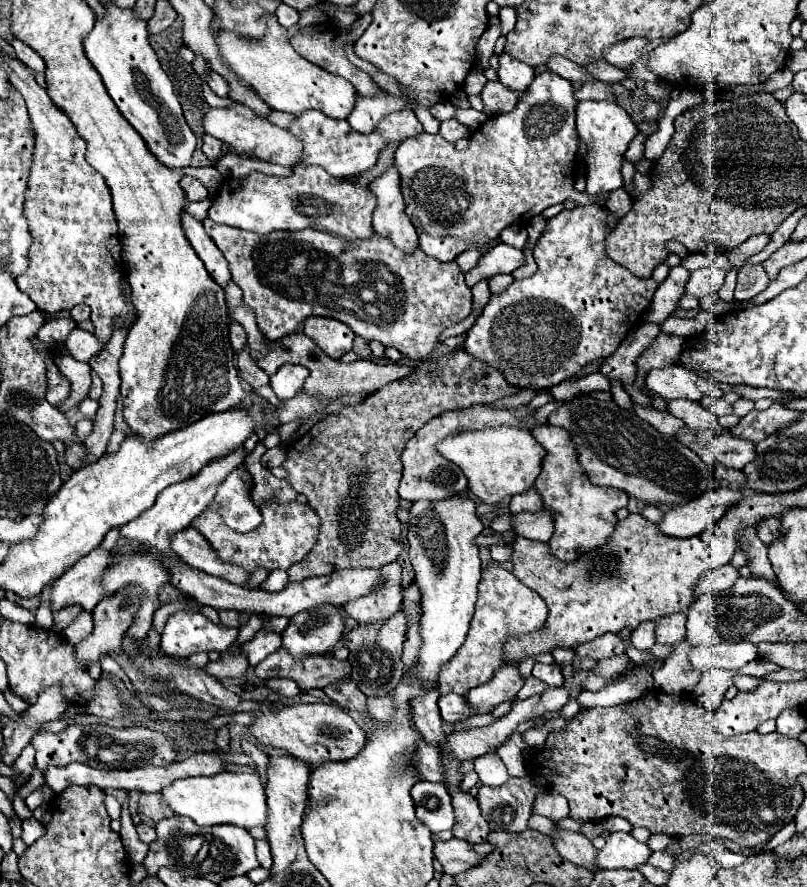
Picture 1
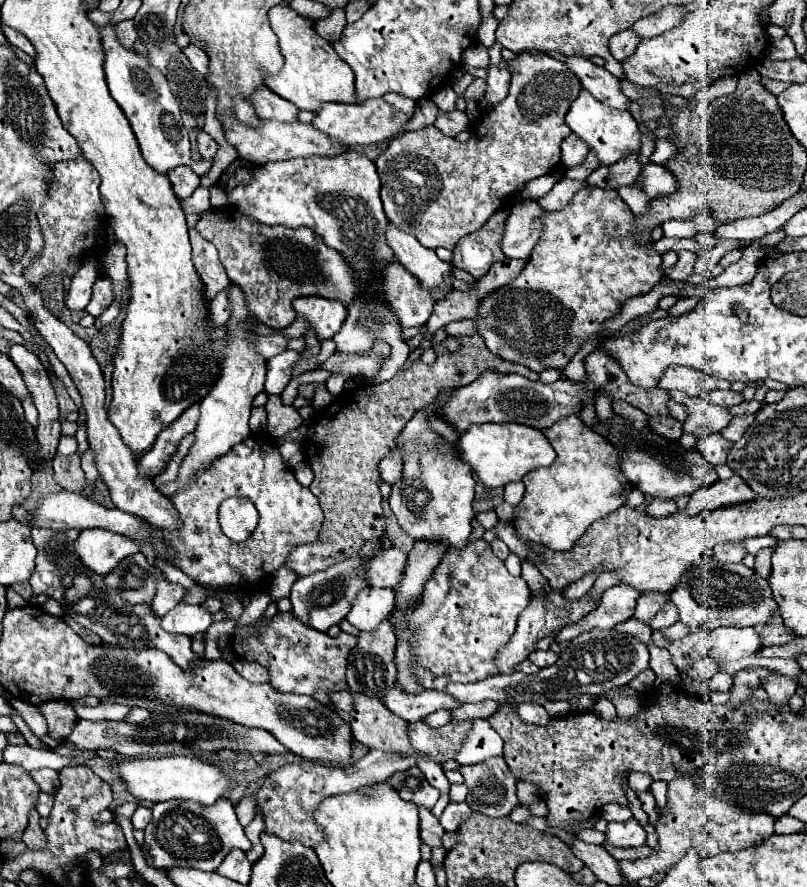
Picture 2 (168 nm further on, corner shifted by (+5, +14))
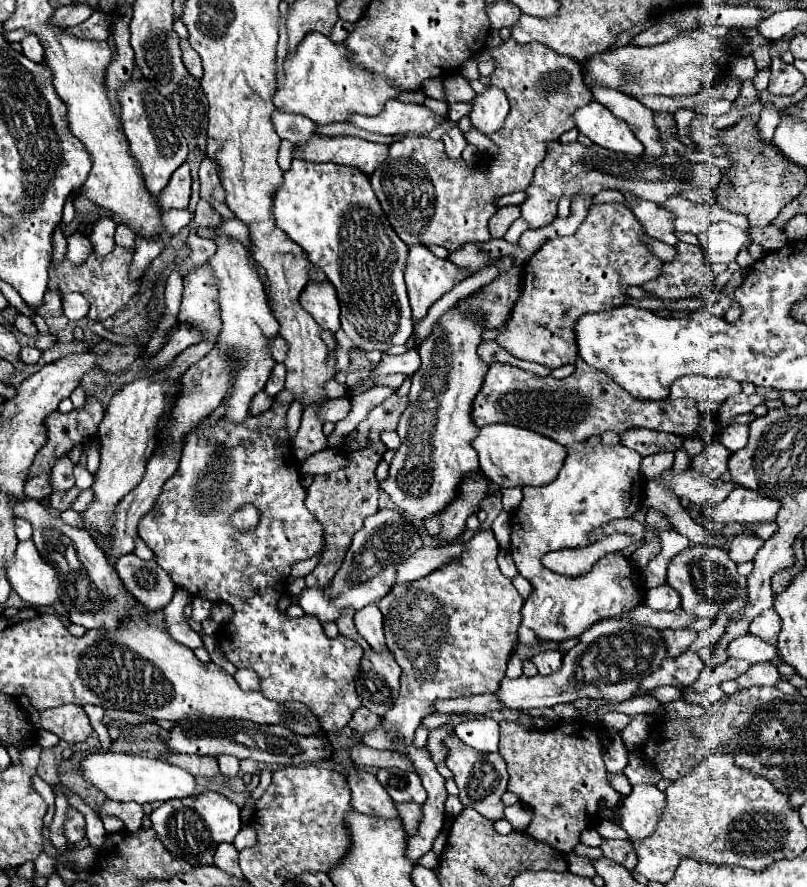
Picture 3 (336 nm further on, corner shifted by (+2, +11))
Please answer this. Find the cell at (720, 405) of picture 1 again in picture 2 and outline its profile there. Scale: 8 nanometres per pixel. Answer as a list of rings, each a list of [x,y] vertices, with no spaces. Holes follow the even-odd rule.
[[[713,390],[709,392],[709,400],[719,406],[735,406],[743,402],[743,396],[741,392],[733,392],[733,390]]]

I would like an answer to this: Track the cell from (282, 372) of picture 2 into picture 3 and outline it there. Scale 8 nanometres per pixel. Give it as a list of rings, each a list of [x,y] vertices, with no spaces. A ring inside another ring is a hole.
[[[276,363],[274,369],[272,369],[272,373],[270,373],[270,379],[268,379],[264,391],[266,391],[270,397],[278,395],[278,393],[284,389],[284,377],[286,377],[286,367],[284,367],[282,363]]]

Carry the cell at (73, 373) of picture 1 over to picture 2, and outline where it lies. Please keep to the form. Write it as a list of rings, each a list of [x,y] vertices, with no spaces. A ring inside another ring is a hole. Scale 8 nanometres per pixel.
[[[13,344],[7,354],[15,362],[15,366],[21,370],[33,394],[35,408],[39,410],[39,426],[37,426],[37,440],[41,444],[39,456],[53,458],[61,438],[61,424],[59,424],[58,399],[49,373],[39,358],[21,344]]]

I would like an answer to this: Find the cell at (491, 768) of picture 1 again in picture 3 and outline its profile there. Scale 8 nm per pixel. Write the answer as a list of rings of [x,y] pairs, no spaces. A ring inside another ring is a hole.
[[[474,719],[474,721],[464,721],[454,727],[454,733],[462,737],[466,745],[480,753],[492,753],[498,751],[498,739],[500,739],[500,727],[494,719]]]

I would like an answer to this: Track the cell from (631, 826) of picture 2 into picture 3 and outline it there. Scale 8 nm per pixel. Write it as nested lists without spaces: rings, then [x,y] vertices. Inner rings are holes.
[[[634,785],[632,793],[620,805],[620,825],[630,835],[630,841],[640,841],[654,833],[666,797],[656,785]]]

